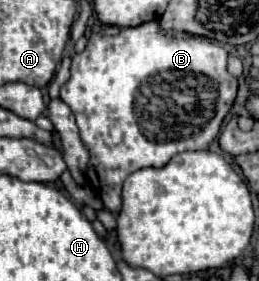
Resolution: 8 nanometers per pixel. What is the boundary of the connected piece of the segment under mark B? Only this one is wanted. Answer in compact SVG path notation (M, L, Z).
M149 21L149 23L133 27L133 29L123 27L119 31L119 35L115 35L115 37L109 37L109 35L103 35L103 33L93 33L89 37L89 43L87 43L85 51L77 53L71 61L71 79L61 87L61 99L71 107L73 115L77 119L81 139L83 139L83 143L87 145L87 149L91 153L87 181L95 189L95 193L101 197L105 209L109 209L115 215L121 211L121 205L123 205L121 185L127 179L127 175L131 175L139 169L145 169L145 167L163 167L177 153L209 147L209 143L217 137L217 133L221 129L221 123L223 123L225 115L231 111L235 95L237 95L237 79L233 75L229 75L229 71L227 71L227 57L229 57L229 53L217 41L211 41L211 39L205 39L205 37L195 37L195 35L167 35L159 29L157 21Z

